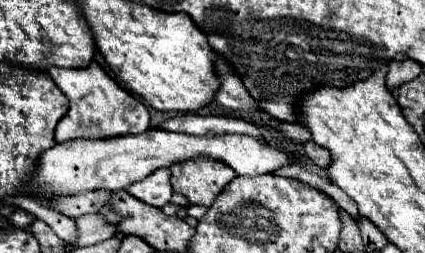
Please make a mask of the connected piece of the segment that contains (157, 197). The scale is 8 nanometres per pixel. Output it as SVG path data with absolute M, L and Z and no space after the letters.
M157 170L149 178L131 184L127 188L127 192L131 196L139 198L141 202L149 204L149 206L163 208L171 200L171 194L173 194L173 190L171 190L171 172L169 170Z

